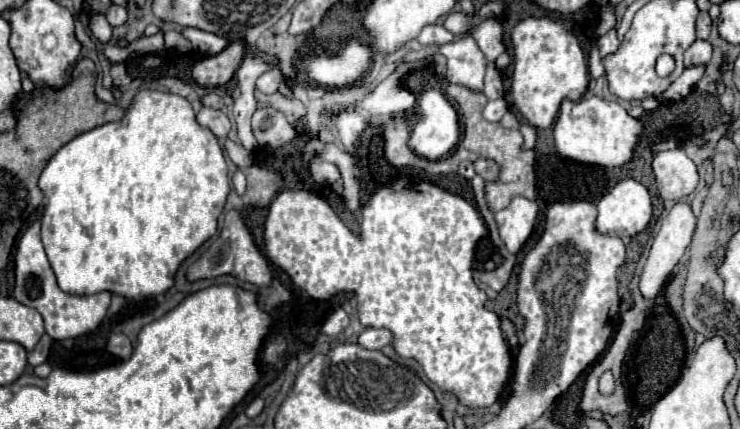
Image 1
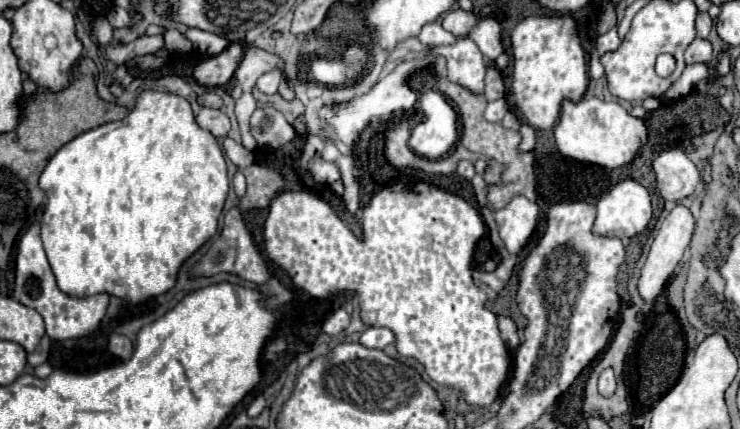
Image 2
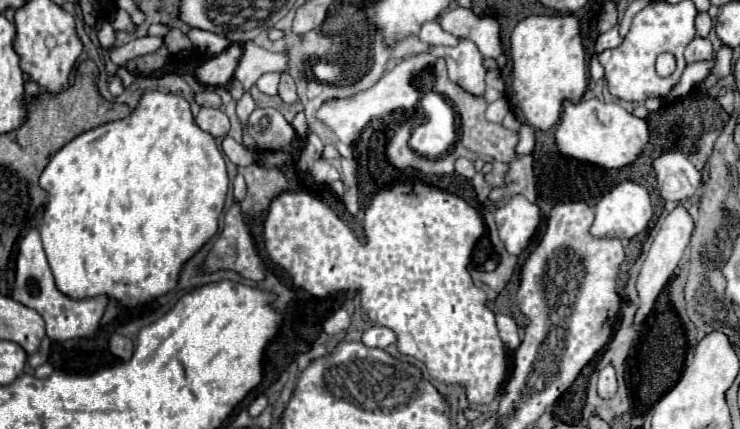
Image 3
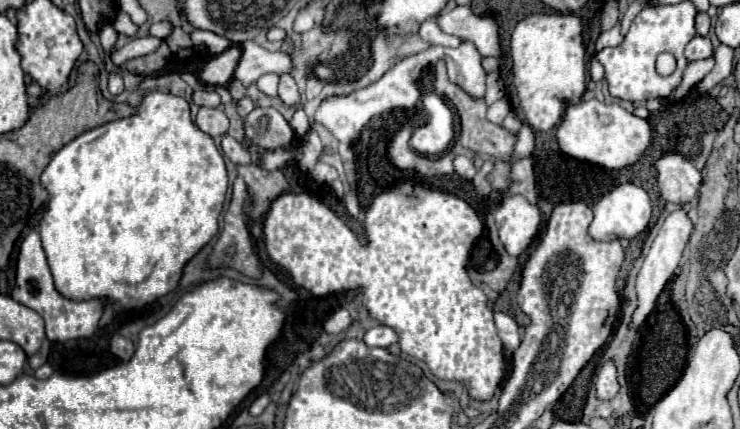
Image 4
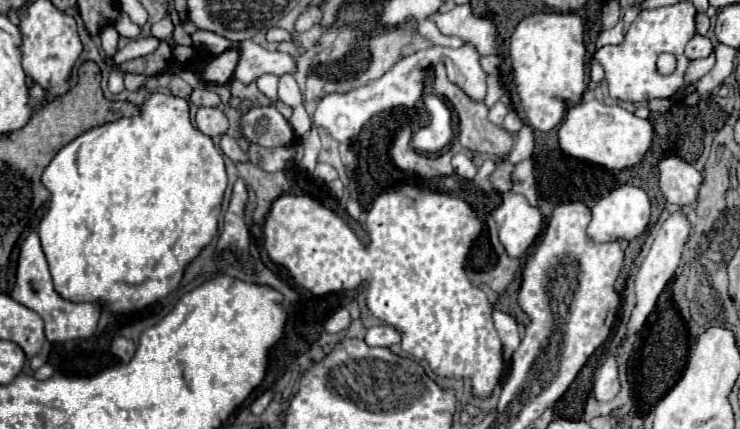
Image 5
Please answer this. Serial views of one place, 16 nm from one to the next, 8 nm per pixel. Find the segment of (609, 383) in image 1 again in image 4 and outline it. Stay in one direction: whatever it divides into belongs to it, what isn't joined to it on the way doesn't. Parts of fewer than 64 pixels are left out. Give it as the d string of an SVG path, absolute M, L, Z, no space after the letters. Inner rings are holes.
M606 360L604 366L596 374L596 396L600 400L612 400L620 390L618 372L614 360Z

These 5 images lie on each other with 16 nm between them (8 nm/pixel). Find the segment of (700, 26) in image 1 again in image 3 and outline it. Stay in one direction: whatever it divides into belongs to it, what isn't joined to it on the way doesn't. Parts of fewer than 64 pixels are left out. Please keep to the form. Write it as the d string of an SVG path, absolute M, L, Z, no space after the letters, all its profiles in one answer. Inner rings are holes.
M700 12L700 14L696 16L696 30L698 30L698 36L706 38L708 32L710 32L710 26L712 26L712 22L710 22L708 12Z

